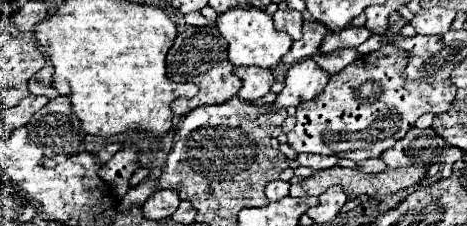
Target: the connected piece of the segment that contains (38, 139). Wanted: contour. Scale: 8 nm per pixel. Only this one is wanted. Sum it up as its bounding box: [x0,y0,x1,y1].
[26,95,88,163]

